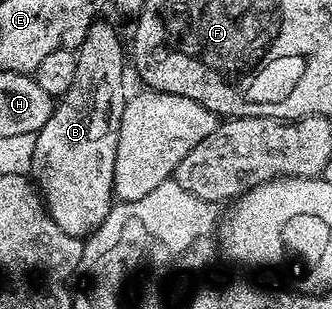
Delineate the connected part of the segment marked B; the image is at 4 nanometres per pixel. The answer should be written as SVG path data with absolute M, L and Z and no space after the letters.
M105 19L94 21L88 27L88 35L84 35L84 43L80 43L76 50L76 75L72 87L68 87L68 91L63 97L57 98L54 113L48 119L48 123L44 123L44 127L40 127L40 131L34 134L36 139L36 151L32 151L32 167L29 176L32 178L37 190L42 194L42 202L46 205L46 210L50 212L50 218L56 223L56 227L60 227L60 231L64 231L68 235L79 239L85 239L90 234L95 233L100 227L100 223L104 223L104 219L108 215L110 206L115 204L114 195L114 172L116 171L116 143L120 139L120 119L124 115L124 107L128 90L126 90L126 69L128 73L128 53L122 50L122 37L109 25Z

